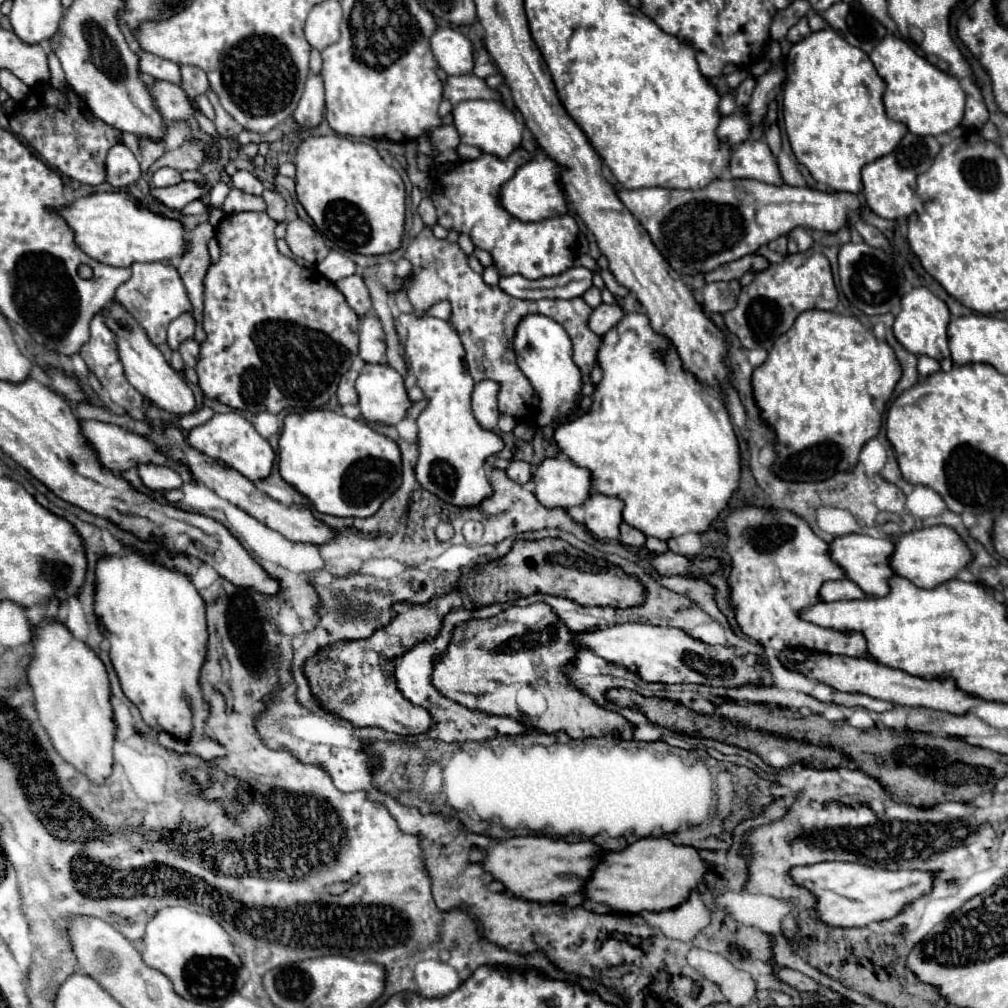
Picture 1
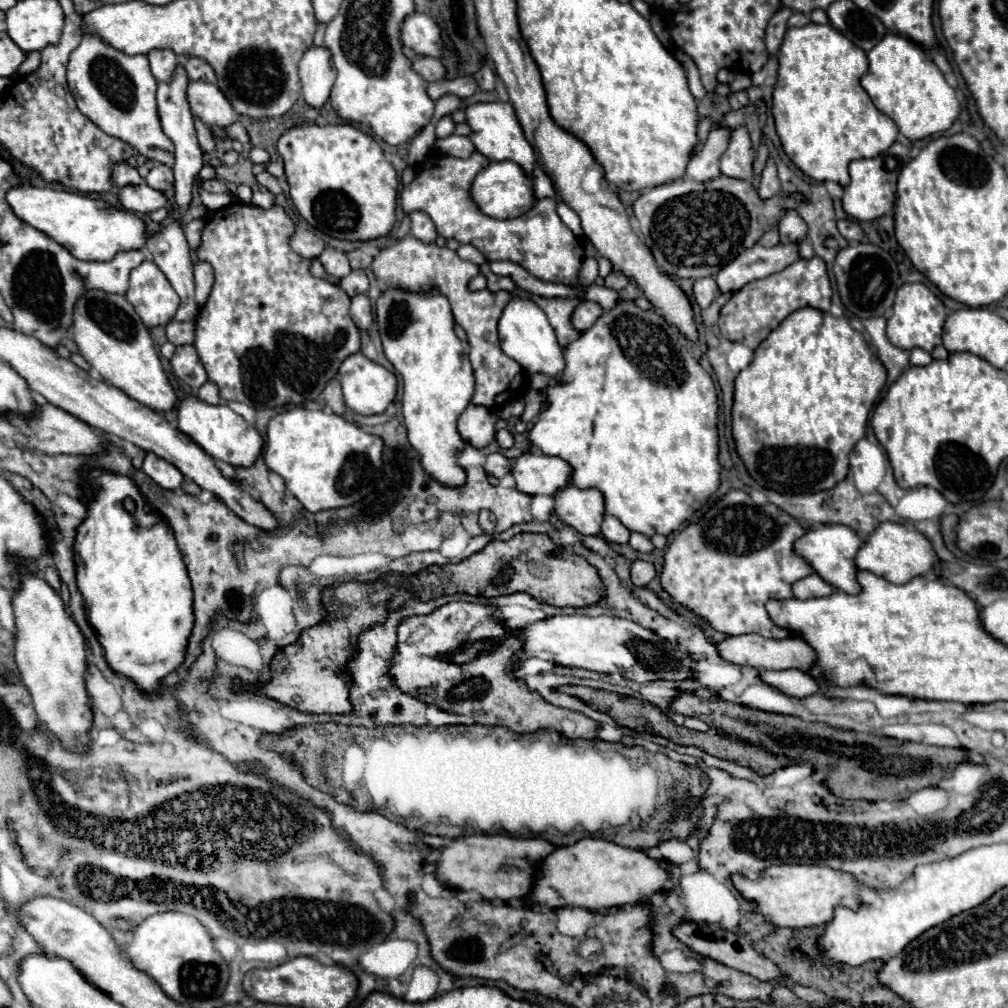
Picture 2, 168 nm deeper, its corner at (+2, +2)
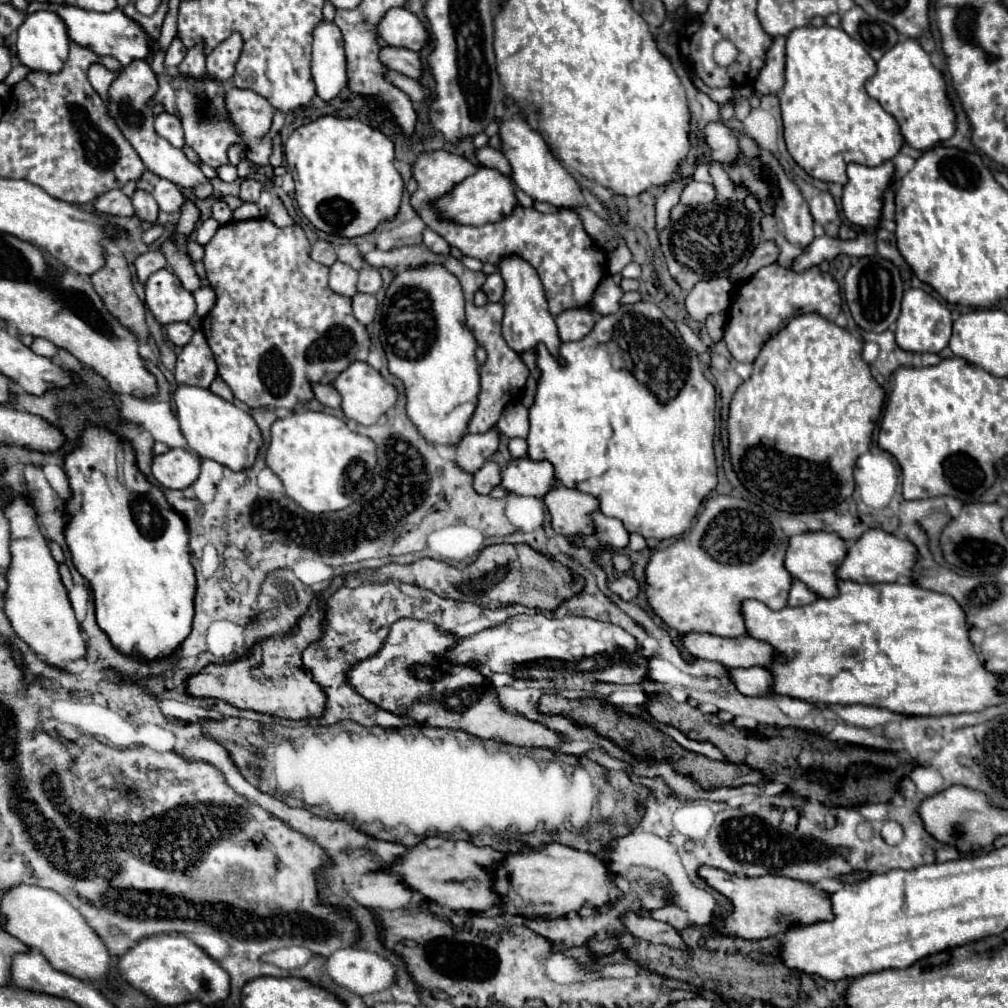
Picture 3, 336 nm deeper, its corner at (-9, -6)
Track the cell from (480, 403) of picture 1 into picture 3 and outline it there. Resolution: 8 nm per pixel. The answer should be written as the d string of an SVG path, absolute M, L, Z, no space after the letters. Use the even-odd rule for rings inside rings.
M499 430L487 434L465 434L457 444L457 464L467 472L477 472L499 448Z

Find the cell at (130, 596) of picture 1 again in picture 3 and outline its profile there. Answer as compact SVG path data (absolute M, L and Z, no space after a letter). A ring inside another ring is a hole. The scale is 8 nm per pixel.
M85 430L81 448L65 458L65 474L73 490L71 500L65 504L71 516L65 528L65 540L75 568L91 584L99 628L121 654L137 656L143 662L171 656L191 634L195 616L193 598L197 582L189 560L189 530L185 520L167 504L163 492L139 472L131 446L119 442L119 438L107 430Z

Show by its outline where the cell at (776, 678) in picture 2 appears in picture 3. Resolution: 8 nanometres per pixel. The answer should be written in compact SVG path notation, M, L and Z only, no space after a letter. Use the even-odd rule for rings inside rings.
M735 668L729 670L731 678L735 680L735 686L745 696L771 696L771 672L767 668Z

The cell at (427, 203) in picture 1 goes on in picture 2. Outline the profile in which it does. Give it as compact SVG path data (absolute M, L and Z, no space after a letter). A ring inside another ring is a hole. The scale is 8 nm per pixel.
M412 212L410 214L412 220L412 236L430 244L436 240L436 228L432 226L432 220L428 218L428 214L420 214L420 212Z

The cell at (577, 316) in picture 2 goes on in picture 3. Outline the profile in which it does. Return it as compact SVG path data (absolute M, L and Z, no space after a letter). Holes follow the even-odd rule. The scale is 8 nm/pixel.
M575 308L575 310L563 310L555 318L555 322L559 328L561 342L571 342L571 340L585 338L591 332L591 326L595 326L597 318L587 308Z

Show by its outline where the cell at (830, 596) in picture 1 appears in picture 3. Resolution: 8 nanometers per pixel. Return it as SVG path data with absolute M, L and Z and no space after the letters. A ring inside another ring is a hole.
M793 582L791 592L789 592L789 606L805 606L807 602L815 602L815 598L819 596L811 594L811 590L803 586L803 582Z

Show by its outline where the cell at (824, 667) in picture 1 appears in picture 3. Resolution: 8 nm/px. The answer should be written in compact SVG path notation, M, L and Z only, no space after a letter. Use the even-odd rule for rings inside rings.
M689 632L683 638L685 648L695 658L715 660L727 668L751 668L771 666L771 646L751 636L745 638L721 638L711 634Z

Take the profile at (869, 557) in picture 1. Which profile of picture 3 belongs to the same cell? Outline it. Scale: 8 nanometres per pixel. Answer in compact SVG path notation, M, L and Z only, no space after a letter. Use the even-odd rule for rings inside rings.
M805 532L789 538L789 548L785 556L785 568L793 578L807 584L809 590L817 592L821 598L835 598L835 566L843 562L843 554L847 554L847 542L835 532Z

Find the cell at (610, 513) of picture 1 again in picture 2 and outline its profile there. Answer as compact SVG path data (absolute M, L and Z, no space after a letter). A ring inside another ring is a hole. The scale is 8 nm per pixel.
M568 484L554 494L554 502L554 512L562 524L586 536L600 534L600 518L604 516L604 498L600 498L600 490L580 490Z

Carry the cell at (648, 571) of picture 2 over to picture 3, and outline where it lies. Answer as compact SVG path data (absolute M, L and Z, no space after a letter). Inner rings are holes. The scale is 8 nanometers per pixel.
M623 574L623 576L619 576L615 582L611 582L609 588L611 588L613 592L617 592L623 600L633 600L633 598L639 594L639 590L641 590L639 584L637 584L637 580L631 578L631 576L627 576L627 574Z

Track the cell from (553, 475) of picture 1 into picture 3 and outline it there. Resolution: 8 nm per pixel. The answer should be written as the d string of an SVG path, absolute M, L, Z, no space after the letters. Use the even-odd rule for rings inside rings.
M513 460L501 472L501 486L507 492L519 496L535 496L543 498L551 486L559 486L555 482L555 470L551 462L531 462L531 460Z

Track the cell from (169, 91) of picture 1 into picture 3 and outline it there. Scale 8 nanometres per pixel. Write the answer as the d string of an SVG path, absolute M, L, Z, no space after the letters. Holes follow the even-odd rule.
M231 88L225 92L225 106L231 124L247 142L255 142L269 132L275 110L263 96L251 90Z

